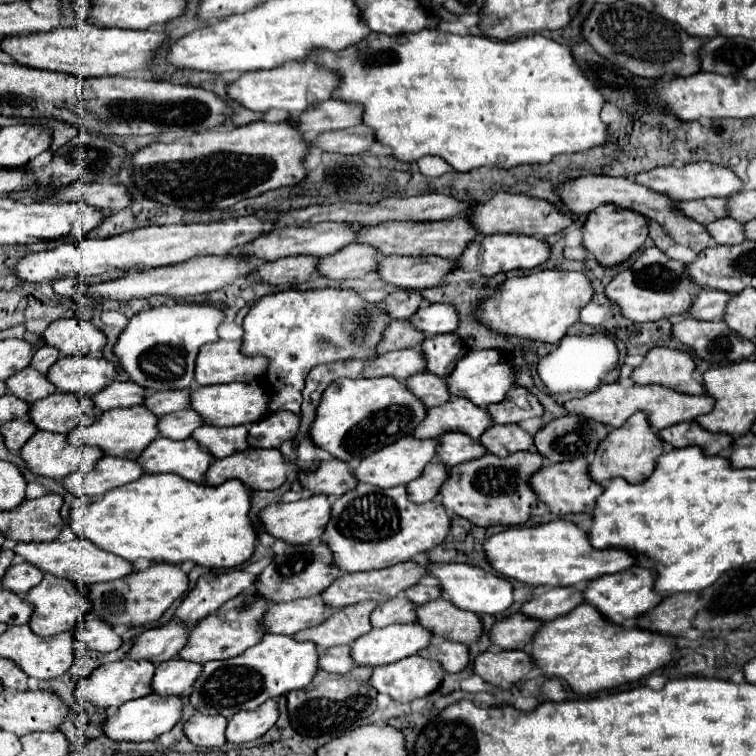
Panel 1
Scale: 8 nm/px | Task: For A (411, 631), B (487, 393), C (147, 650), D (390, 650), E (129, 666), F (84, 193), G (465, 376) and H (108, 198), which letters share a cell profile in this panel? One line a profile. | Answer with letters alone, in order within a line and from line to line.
A D
B G
C
E
F H

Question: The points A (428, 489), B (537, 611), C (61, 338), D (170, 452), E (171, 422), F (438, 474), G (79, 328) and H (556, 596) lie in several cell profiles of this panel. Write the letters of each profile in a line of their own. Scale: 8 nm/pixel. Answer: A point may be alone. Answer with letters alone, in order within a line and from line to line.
A F
B H
C G
D
E

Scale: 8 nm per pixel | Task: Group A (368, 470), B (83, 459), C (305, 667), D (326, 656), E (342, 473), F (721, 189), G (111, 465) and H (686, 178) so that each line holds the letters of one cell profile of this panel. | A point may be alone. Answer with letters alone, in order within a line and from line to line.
A
B
C
D
E
F H
G

